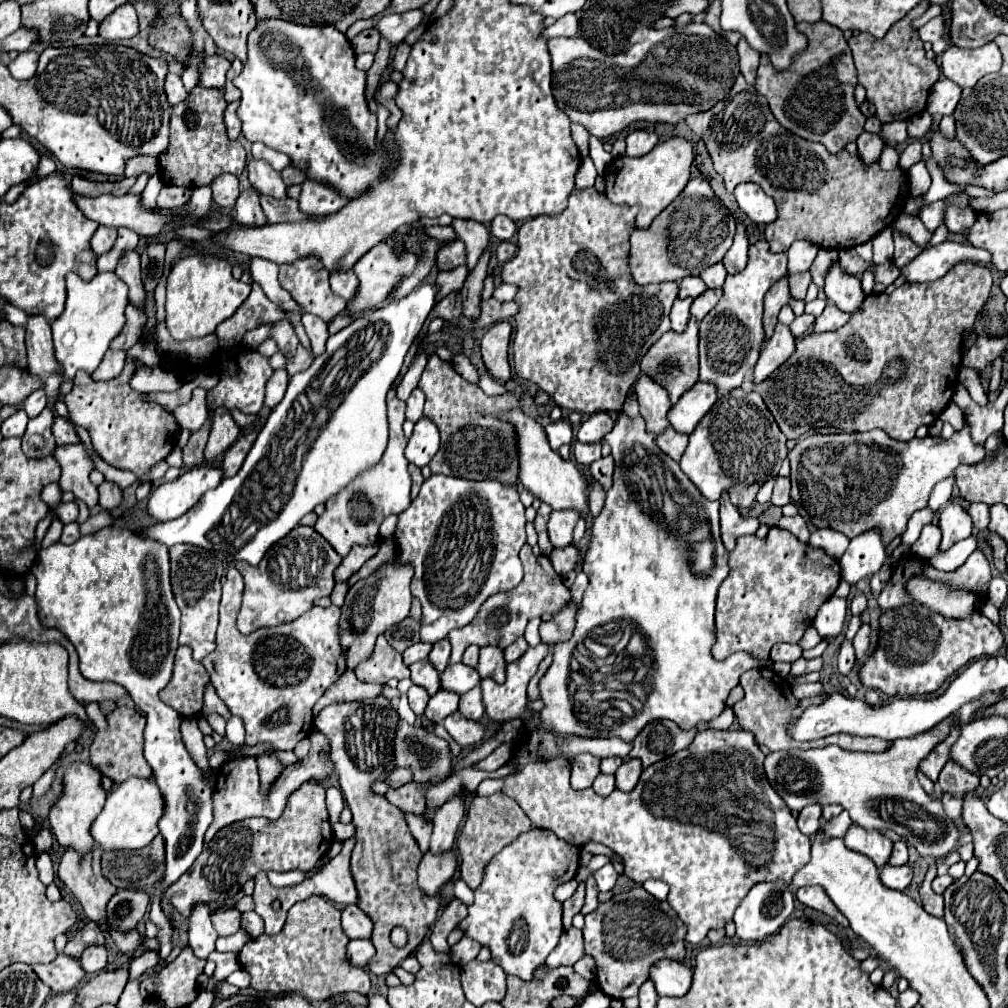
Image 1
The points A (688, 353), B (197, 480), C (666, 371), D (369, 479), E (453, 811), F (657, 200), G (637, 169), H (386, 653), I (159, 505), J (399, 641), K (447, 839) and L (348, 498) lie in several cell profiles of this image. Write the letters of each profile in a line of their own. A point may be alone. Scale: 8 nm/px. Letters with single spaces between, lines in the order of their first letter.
A C
B I
D L
E K
F G
H
J

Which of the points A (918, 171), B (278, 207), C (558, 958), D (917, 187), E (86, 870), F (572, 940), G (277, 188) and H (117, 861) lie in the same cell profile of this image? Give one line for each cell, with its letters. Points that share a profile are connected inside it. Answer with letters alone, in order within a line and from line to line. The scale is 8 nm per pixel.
A D
B
C F
E
G
H

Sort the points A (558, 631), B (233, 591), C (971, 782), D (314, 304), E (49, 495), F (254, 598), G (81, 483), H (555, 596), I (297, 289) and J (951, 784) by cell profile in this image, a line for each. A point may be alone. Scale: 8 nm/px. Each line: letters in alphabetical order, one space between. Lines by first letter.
A
B
C J
D I
E
F
G
H

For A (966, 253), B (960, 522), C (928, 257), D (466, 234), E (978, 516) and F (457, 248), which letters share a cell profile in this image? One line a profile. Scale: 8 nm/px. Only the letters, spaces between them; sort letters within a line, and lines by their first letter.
A C
B
D
E
F

